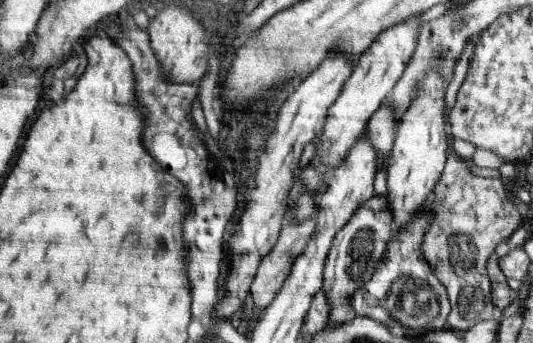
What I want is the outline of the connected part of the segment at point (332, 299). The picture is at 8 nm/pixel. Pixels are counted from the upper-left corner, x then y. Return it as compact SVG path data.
M386 193L370 197L357 209L352 219L335 235L324 265L324 284L322 289L331 305L326 327L338 327L355 317L349 304L349 297L363 287L373 275L375 266L387 252L388 241L393 234L394 215L389 211Z

